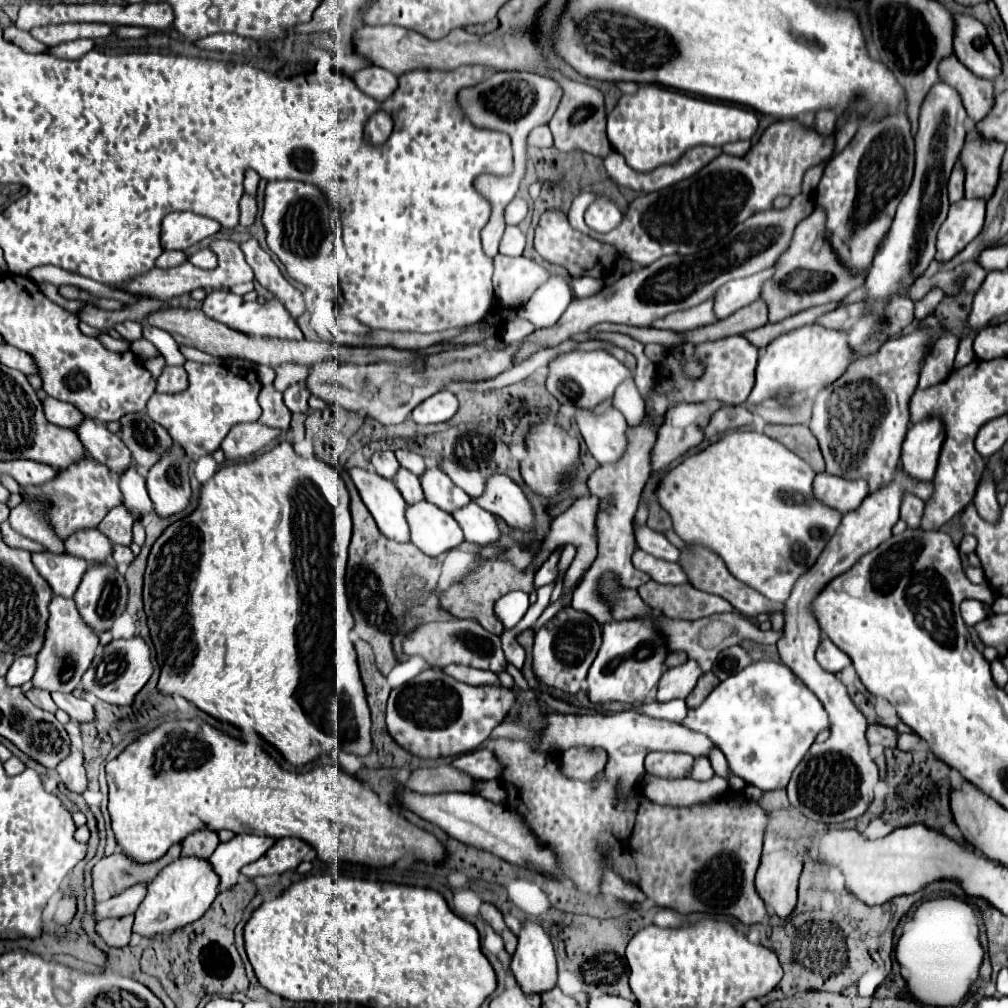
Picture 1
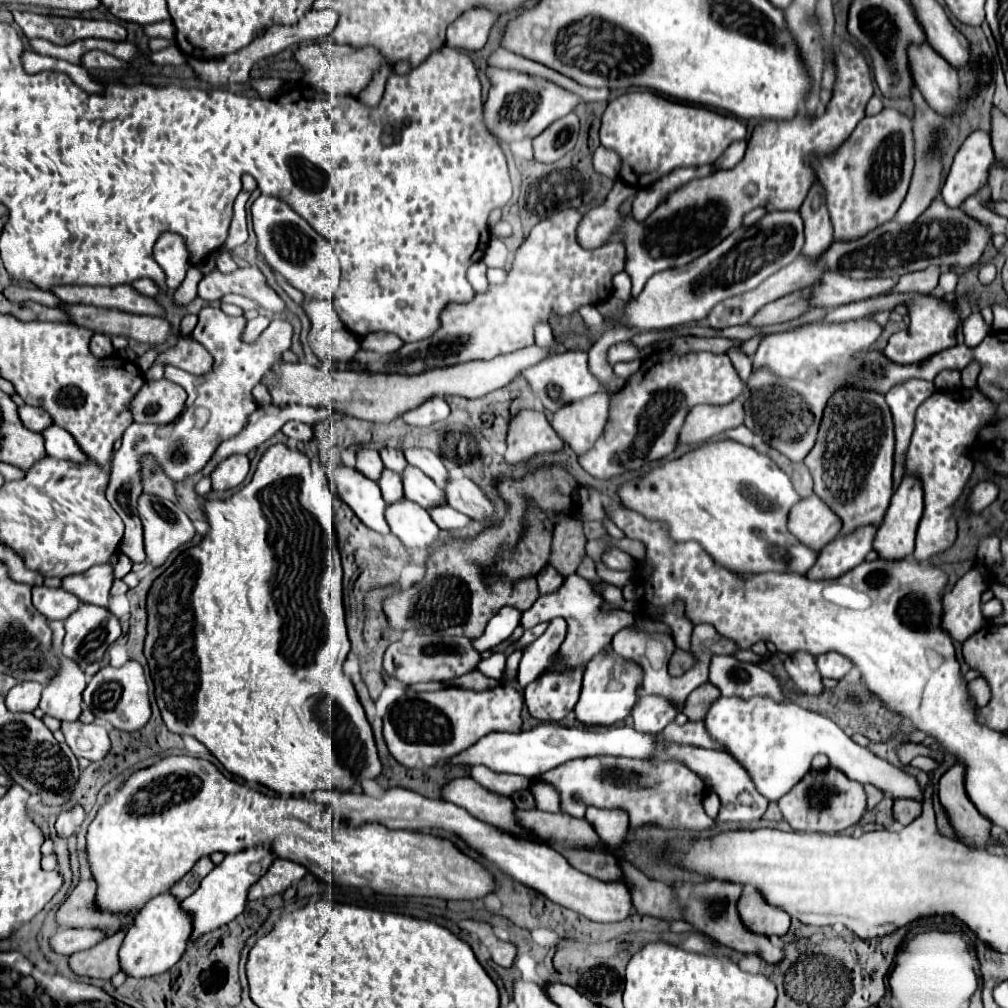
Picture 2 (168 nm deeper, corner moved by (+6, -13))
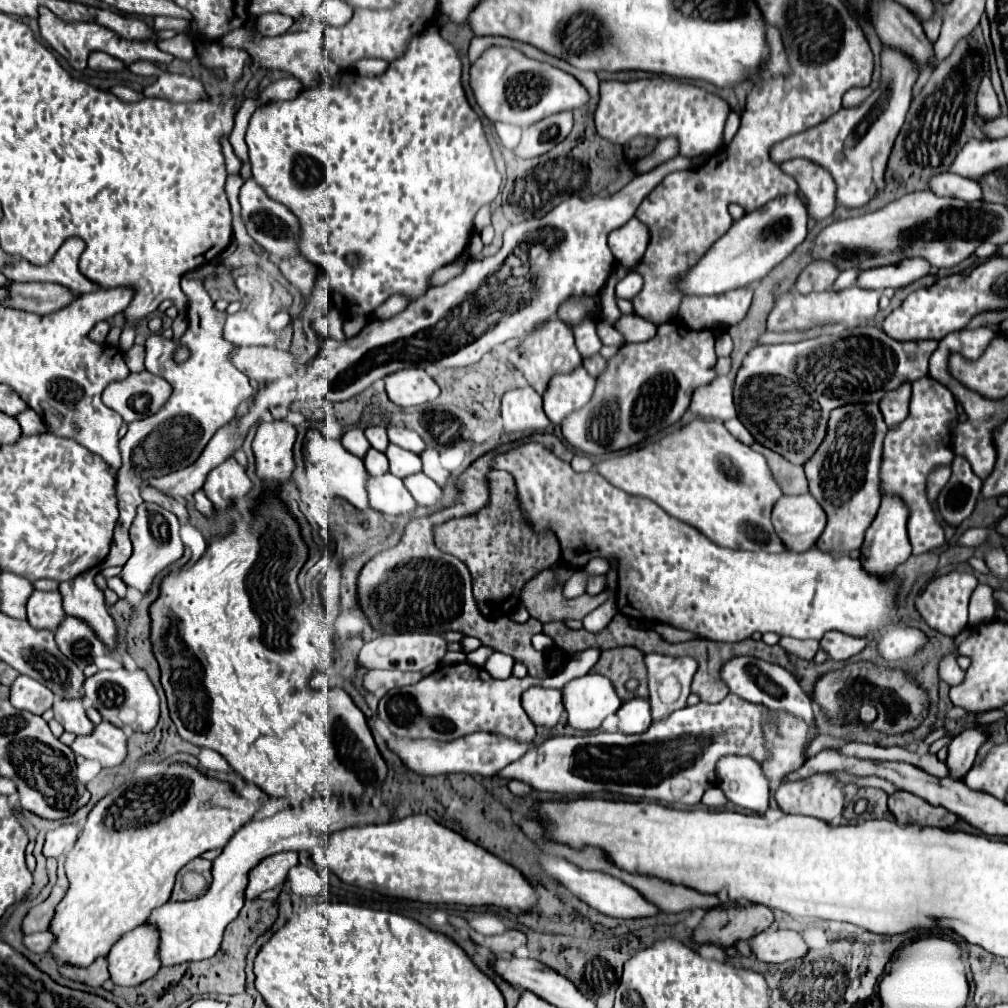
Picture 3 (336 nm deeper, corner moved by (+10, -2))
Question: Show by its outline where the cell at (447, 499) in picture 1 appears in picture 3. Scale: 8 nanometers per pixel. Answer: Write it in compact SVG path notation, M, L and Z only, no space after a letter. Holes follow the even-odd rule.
M390 444L384 454L390 462L390 472L398 478L404 478L404 476L410 476L410 474L416 474L422 470L422 462L420 462L418 454L402 450L400 446Z

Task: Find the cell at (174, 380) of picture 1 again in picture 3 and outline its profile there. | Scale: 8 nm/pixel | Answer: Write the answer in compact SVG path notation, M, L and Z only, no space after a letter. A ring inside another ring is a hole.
M150 372L130 374L126 380L112 382L102 394L102 402L118 412L126 424L148 418L170 398L170 384Z

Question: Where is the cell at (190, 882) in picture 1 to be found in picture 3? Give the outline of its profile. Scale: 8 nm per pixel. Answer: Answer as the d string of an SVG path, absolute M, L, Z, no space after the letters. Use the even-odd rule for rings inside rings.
M142 924L122 936L106 956L110 980L116 986L138 986L160 970L158 932Z

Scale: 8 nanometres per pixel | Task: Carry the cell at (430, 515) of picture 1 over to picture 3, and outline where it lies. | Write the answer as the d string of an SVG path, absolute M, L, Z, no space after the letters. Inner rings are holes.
M382 474L382 478L370 476L366 480L366 492L370 498L370 506L384 512L384 514L406 514L412 512L418 504L414 502L412 494L406 490L404 482L396 476Z

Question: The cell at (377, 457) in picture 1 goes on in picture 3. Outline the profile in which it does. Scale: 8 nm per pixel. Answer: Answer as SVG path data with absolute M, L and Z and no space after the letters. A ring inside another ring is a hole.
M350 428L350 430L346 430L346 432L342 434L340 442L342 442L342 446L344 446L350 454L354 454L354 456L358 456L358 458L364 458L364 454L366 454L368 448L370 448L370 444L368 444L362 428Z

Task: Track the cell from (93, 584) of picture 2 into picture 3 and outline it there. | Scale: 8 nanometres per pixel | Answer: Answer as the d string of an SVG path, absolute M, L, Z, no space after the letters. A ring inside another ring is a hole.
M98 568L88 570L86 574L80 574L78 578L60 584L64 612L86 622L94 630L94 634L98 634L104 646L108 650L114 650L118 646L118 632L112 616L108 614L104 594L94 584L96 574Z

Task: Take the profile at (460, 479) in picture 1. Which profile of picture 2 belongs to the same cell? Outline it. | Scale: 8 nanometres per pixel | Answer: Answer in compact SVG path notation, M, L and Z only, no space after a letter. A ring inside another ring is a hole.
M406 449L404 455L410 465L424 471L438 487L442 487L442 489L446 487L446 481L450 479L450 475L436 453L432 453L430 449Z

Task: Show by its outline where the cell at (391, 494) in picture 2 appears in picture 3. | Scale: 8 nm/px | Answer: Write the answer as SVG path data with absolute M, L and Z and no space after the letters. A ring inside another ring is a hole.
M370 448L370 450L366 452L364 466L366 466L366 472L368 472L370 476L382 476L382 474L388 472L388 458L386 458L382 452Z

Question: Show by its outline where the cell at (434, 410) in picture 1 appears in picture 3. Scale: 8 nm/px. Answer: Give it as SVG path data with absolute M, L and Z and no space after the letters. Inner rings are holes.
M400 370L386 380L388 398L398 406L418 406L438 398L438 384L424 370Z

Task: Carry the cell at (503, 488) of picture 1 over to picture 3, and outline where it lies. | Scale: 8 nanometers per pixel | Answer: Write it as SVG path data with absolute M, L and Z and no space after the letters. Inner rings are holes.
M426 448L420 458L422 458L422 472L426 476L430 476L438 486L446 486L448 472L442 470L440 460L438 460L438 452L434 448Z

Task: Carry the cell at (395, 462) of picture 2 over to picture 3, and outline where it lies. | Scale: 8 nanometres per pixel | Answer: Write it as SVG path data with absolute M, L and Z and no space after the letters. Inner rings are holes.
M368 426L368 428L364 430L364 434L366 434L366 438L368 438L368 442L370 442L372 448L376 448L376 450L380 450L380 452L386 450L386 446L388 446L388 436L386 436L386 428L384 428L384 426Z

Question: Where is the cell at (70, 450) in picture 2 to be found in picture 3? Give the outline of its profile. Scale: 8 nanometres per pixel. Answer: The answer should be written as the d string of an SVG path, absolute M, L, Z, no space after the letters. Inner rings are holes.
M26 408L24 412L20 412L20 414L16 414L14 416L16 420L18 420L18 424L20 424L20 428L22 428L22 434L24 436L32 436L32 434L44 434L44 422L42 422L42 418L38 416L38 414L34 414L34 410L30 410L30 408Z

